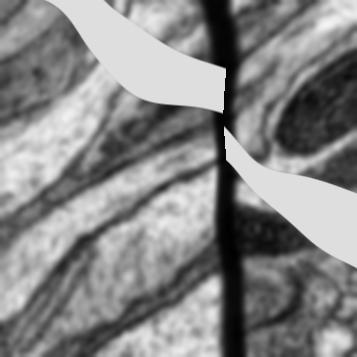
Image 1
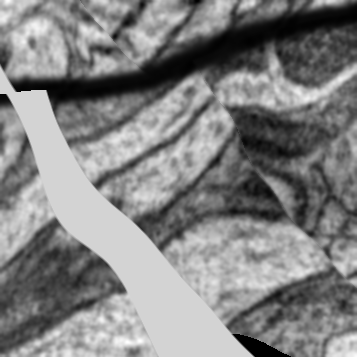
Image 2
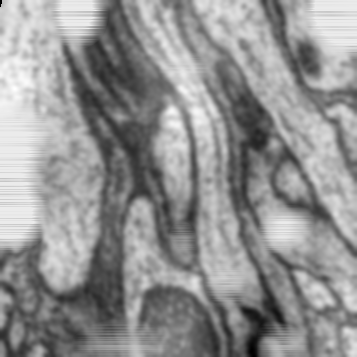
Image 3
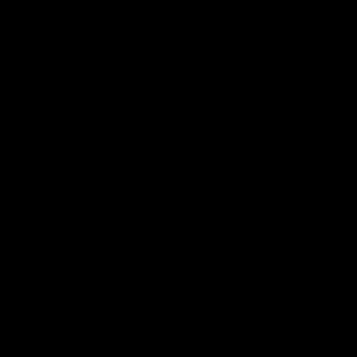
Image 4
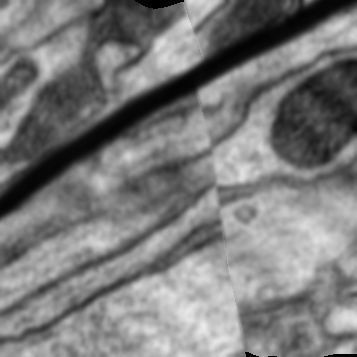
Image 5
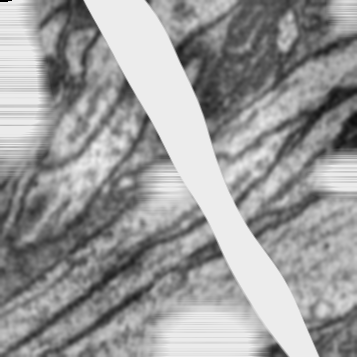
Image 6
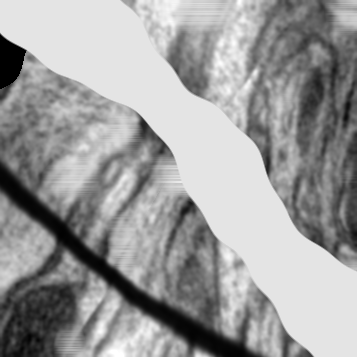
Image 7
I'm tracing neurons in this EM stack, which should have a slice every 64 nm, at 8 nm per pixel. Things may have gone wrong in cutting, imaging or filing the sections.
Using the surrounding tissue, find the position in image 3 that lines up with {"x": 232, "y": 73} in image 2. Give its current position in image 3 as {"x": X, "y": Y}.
{"x": 150, "y": 229}

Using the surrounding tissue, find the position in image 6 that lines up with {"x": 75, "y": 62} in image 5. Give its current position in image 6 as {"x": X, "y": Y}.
{"x": 47, "y": 59}

